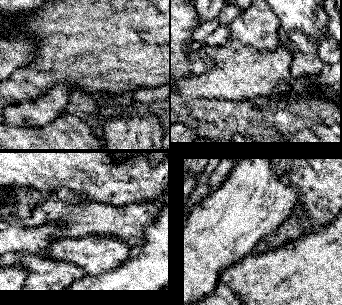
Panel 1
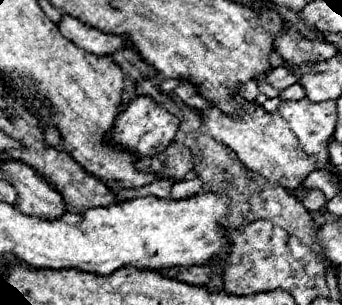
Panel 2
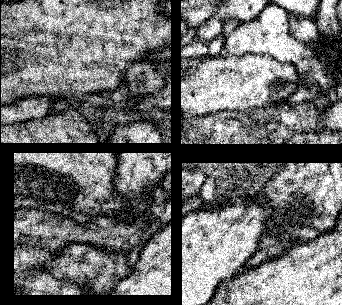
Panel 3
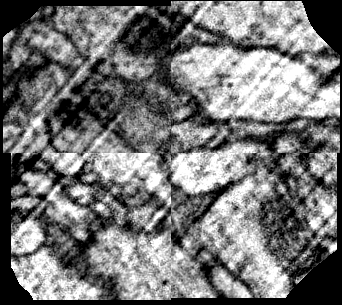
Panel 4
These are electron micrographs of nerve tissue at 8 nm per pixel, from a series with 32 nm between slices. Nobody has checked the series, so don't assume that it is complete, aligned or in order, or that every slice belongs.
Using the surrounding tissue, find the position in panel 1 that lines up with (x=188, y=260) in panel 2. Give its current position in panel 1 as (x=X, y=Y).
(x=266, y=230)

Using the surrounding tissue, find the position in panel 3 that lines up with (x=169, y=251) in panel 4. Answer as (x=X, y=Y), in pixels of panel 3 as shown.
(x=97, y=70)

